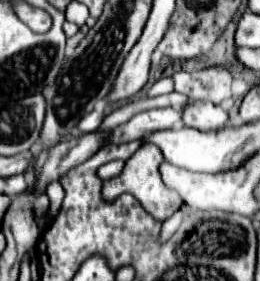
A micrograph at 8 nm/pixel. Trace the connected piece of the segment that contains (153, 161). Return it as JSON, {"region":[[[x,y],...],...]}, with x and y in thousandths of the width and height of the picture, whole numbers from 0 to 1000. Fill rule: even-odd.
{"region":[[[554,509],[554,516],[485,573],[485,587],[477,587],[477,601],[469,601],[469,616],[462,616],[454,630],[431,630],[431,637],[400,644],[400,658],[392,658],[392,701],[400,701],[400,715],[438,715],[438,708],[462,701],[469,687],[500,687],[500,694],[515,694],[515,701],[546,722],[546,737],[554,737],[577,765],[592,765],[592,772],[608,772],[608,779],[623,779],[623,786],[646,779],[646,772],[700,730],[700,715],[692,715],[692,694],[685,694],[677,680],[662,680],[662,673],[646,673],[646,665],[631,658],[623,630],[615,630],[615,609],[608,609],[608,594],[615,594],[623,573],[631,573],[631,552],[615,544],[615,530],[608,530],[600,516]]]}

